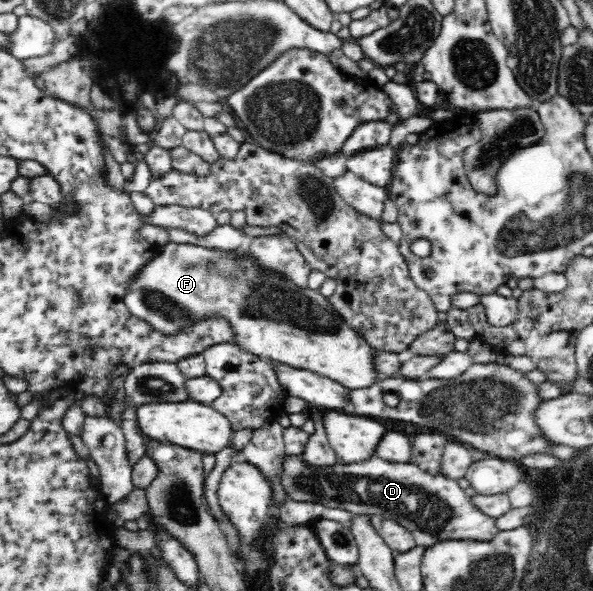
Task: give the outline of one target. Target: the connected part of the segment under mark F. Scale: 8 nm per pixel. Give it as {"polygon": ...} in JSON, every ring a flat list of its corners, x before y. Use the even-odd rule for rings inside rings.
{"polygon":[[162,244,159,255,147,260,128,283,123,301,131,315,150,323,163,336,220,315,232,325,235,344,251,355,313,371,350,390,379,380,372,364,375,350,344,323,328,298,257,266,244,249]]}

